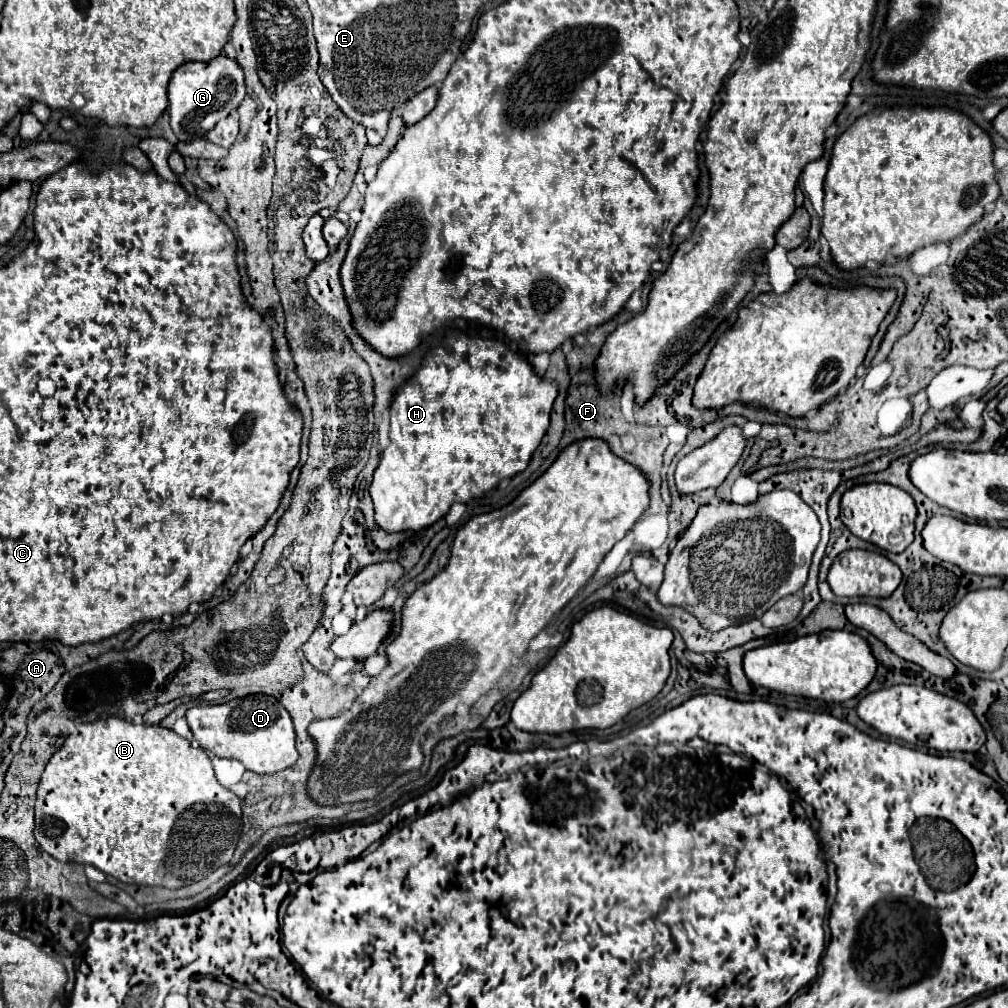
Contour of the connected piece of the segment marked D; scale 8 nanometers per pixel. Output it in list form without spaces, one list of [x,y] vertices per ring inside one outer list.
[[[247,695],[223,705],[191,707],[187,721],[195,743],[217,757],[237,759],[249,771],[277,773],[291,767],[297,761],[295,729],[291,715],[283,705],[269,695]]]

